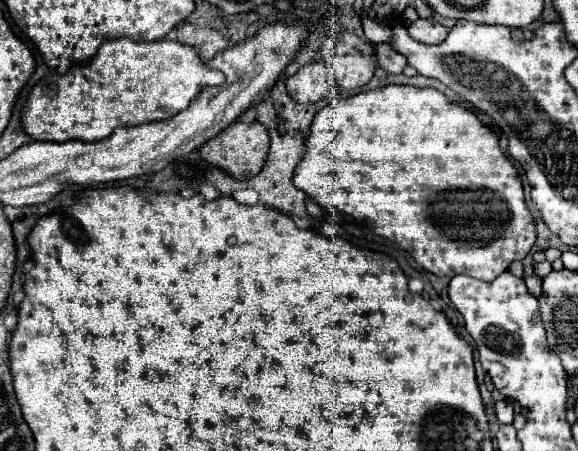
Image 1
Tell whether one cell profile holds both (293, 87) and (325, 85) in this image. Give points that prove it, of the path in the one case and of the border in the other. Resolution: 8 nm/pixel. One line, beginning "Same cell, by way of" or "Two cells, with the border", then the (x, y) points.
Same cell, by way of (307, 90)

